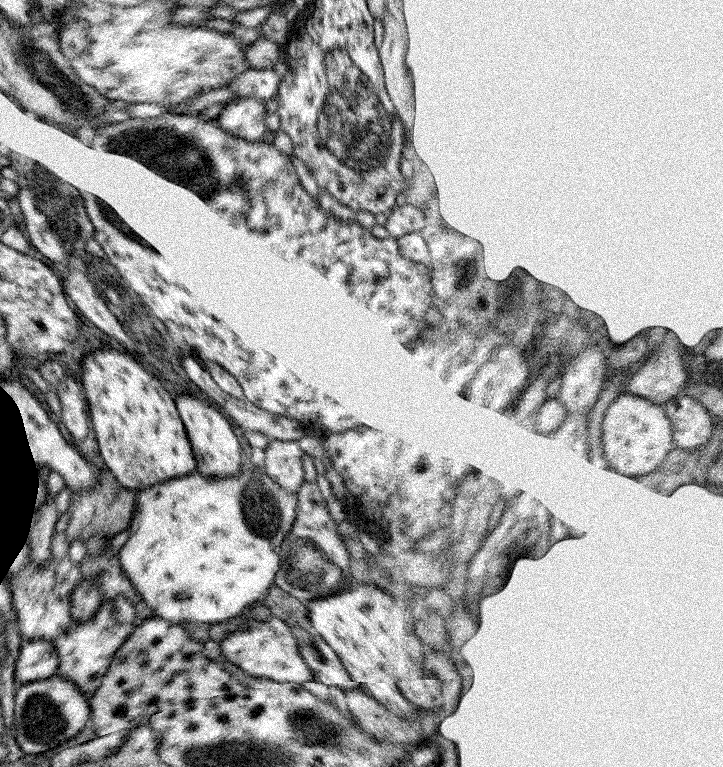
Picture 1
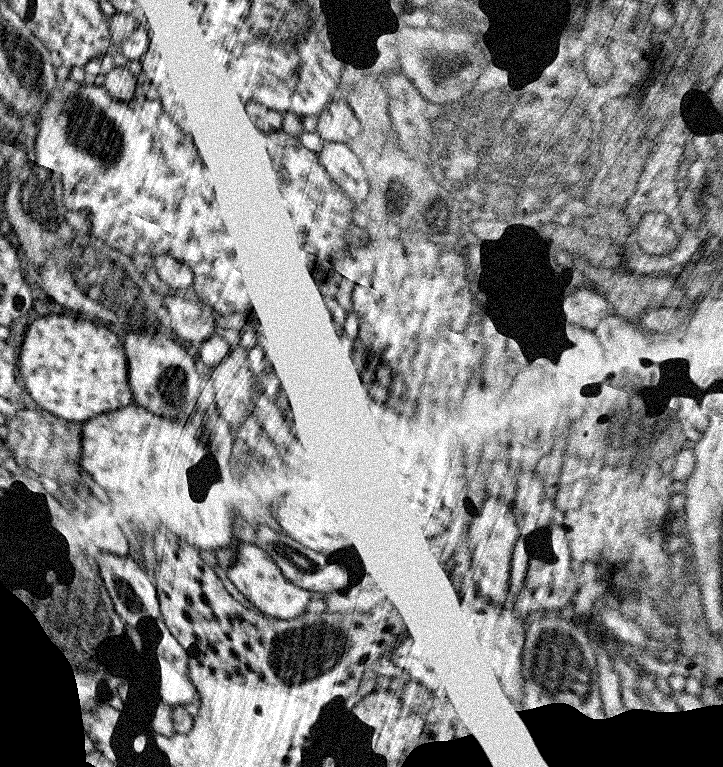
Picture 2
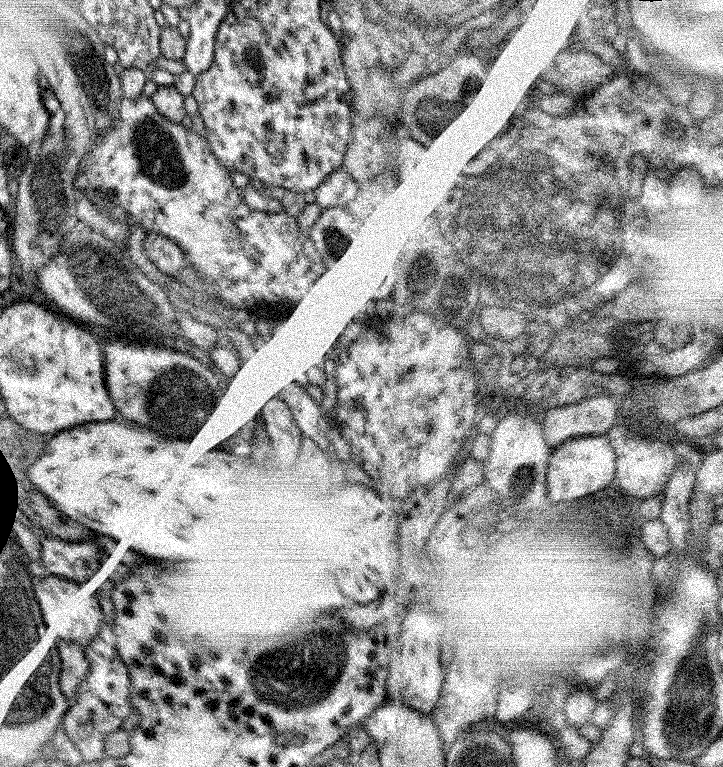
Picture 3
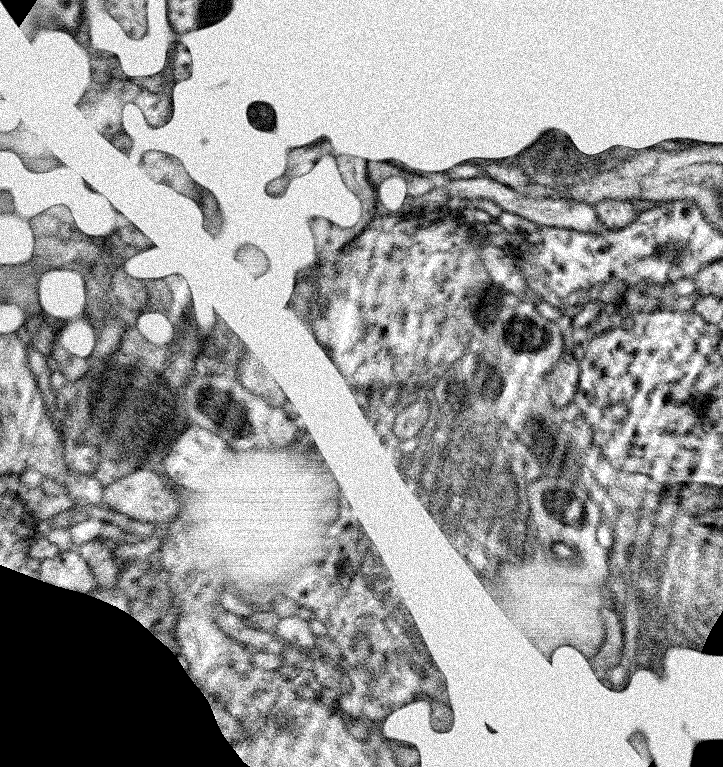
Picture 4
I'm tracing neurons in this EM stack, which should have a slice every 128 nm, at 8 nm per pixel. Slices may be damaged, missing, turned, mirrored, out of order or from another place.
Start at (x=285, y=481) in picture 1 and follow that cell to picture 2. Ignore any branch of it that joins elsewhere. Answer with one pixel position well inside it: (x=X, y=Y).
(x=232, y=387)

